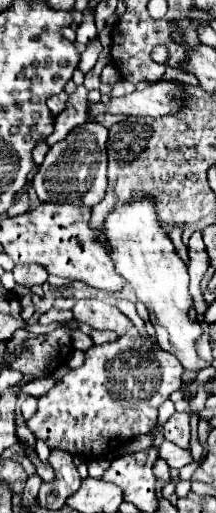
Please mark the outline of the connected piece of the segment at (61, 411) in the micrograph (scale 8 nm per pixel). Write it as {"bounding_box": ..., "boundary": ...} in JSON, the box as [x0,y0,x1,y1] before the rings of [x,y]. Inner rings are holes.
{"bounding_box":[27,300,183,456],"boundary":[[[77,300],[73,314],[75,320],[85,322],[95,330],[117,332],[117,342],[135,342],[135,346],[139,346],[139,354],[133,354],[133,370],[137,368],[137,372],[107,370],[107,366],[115,362],[121,350],[129,350],[129,346],[121,348],[119,344],[119,350],[115,350],[115,342],[109,342],[101,344],[99,348],[91,348],[85,352],[85,362],[81,368],[69,370],[63,378],[57,380],[55,388],[39,398],[37,412],[27,420],[27,426],[51,448],[61,448],[81,456],[105,456],[121,448],[131,438],[147,434],[155,426],[159,406],[183,384],[183,368],[179,366],[177,358],[169,358],[171,354],[167,352],[163,360],[157,360],[157,344],[143,336],[123,312],[107,302]]]}

